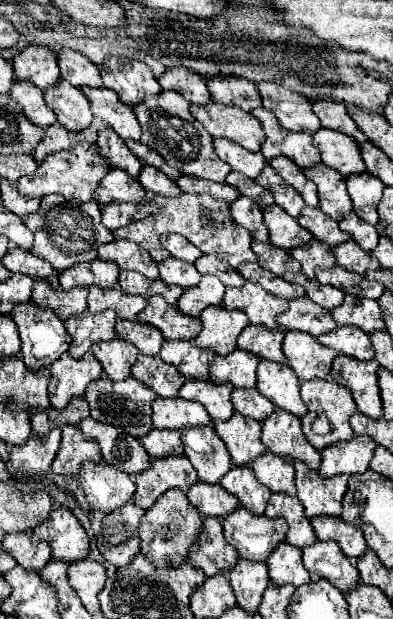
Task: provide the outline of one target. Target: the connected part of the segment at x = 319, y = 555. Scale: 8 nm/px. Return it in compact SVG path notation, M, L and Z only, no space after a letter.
M315 542L303 548L303 564L311 576L329 580L343 594L349 594L359 584L355 564L343 556L335 542Z

